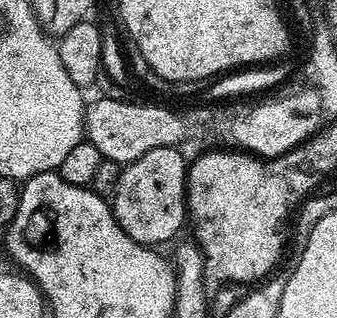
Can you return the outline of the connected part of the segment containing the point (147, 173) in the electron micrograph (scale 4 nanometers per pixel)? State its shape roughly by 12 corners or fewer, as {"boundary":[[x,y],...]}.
{"boundary":[[154,148],[120,171],[122,232],[159,247],[186,226],[189,163]]}

